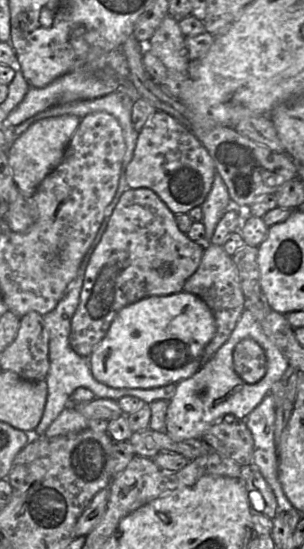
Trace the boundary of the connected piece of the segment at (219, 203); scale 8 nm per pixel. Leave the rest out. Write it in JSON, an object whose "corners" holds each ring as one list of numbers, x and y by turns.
{"corners":[[216,172,212,188,200,206,203,213,202,223,205,227,205,243,211,244,211,238,222,215,231,207,227,187]]}

